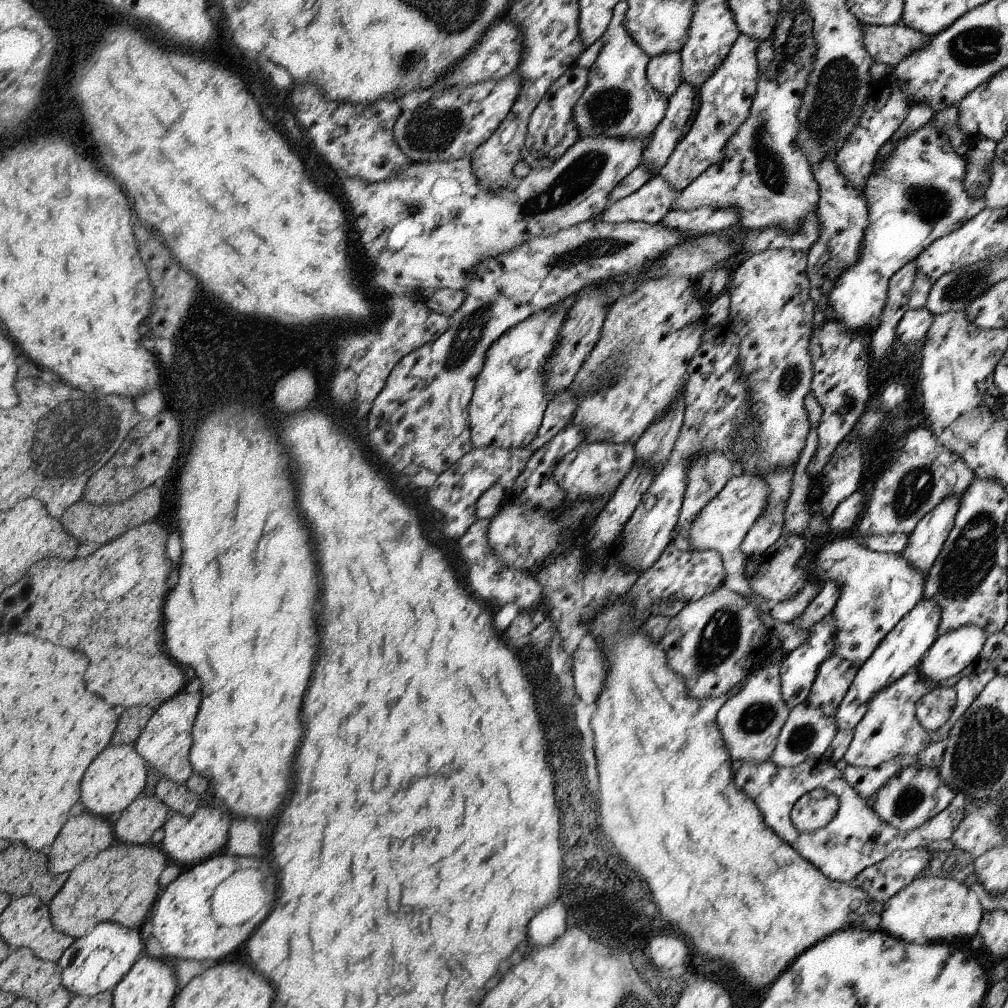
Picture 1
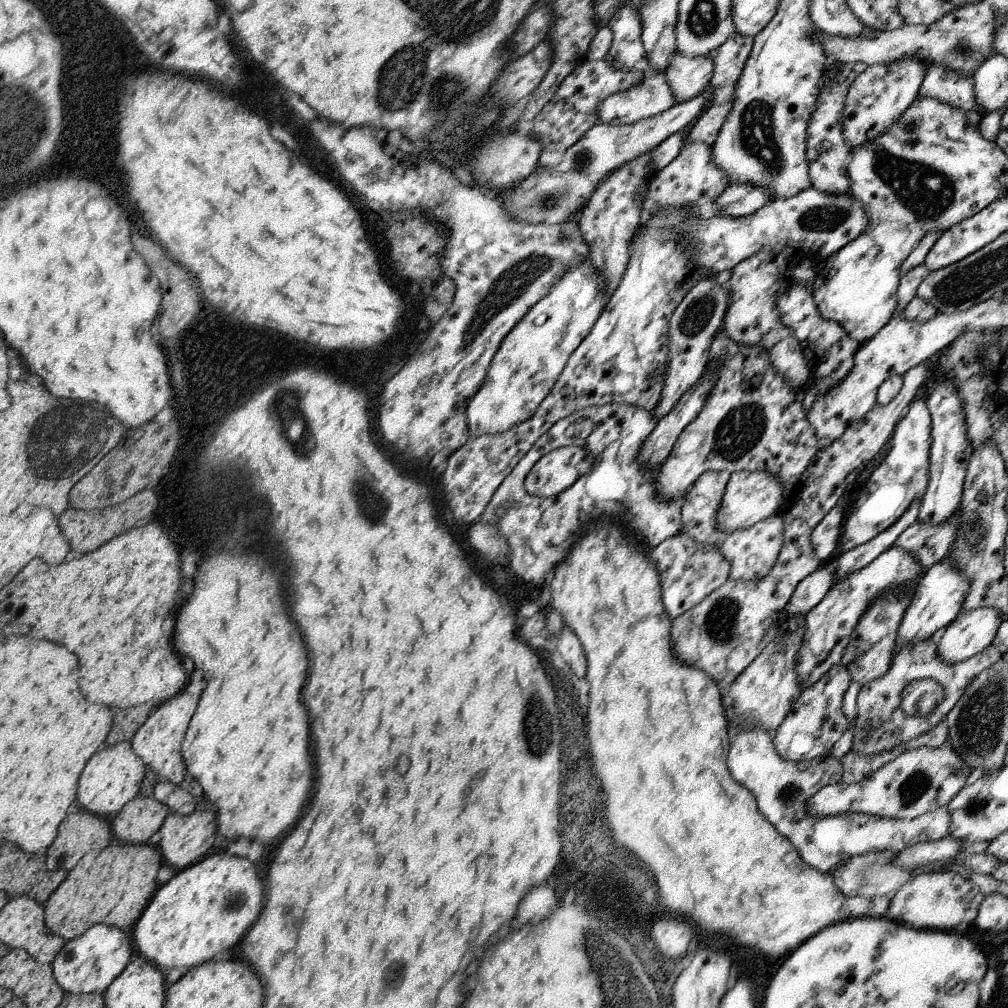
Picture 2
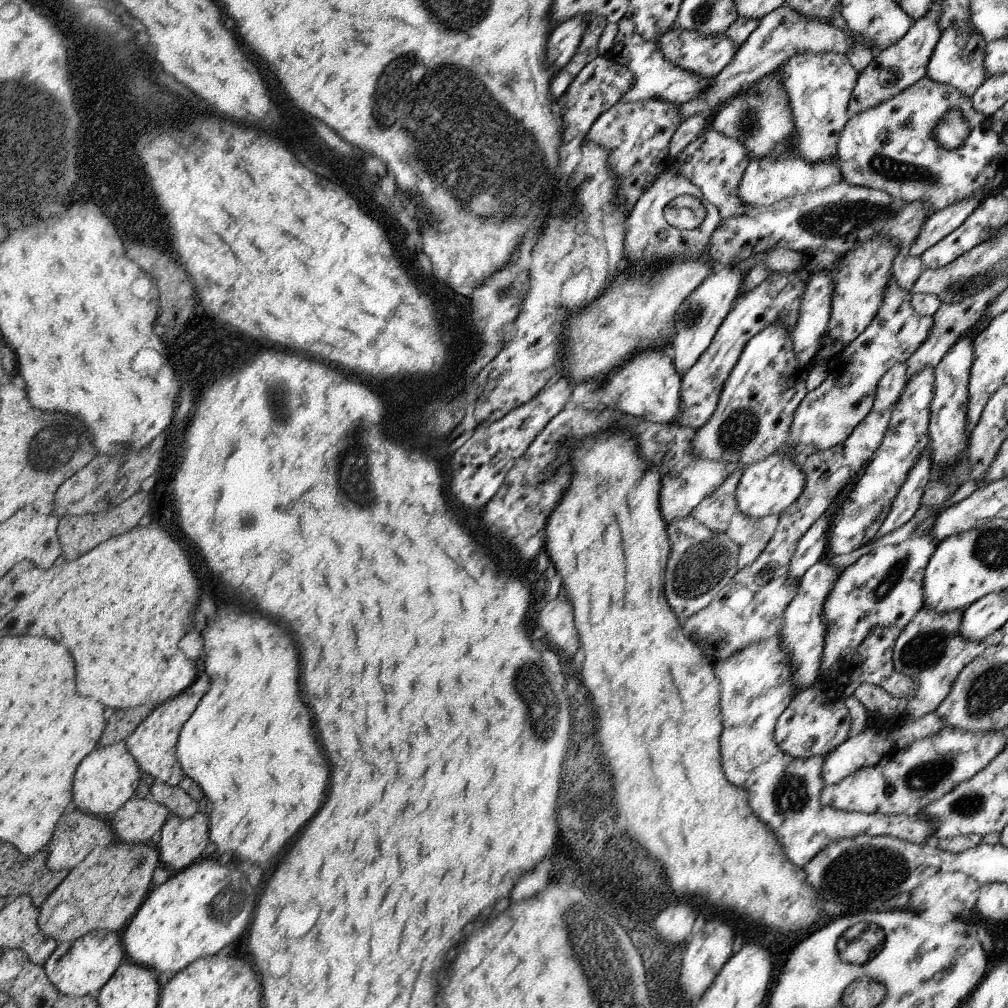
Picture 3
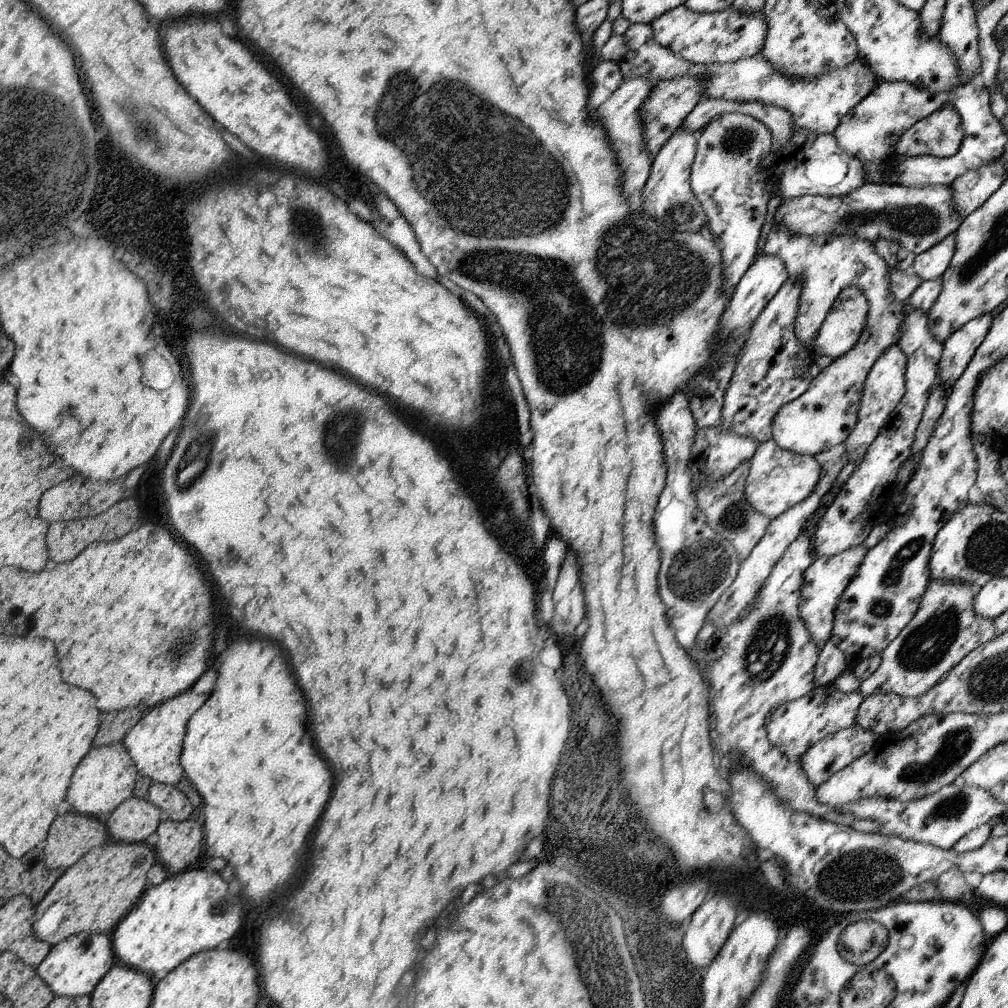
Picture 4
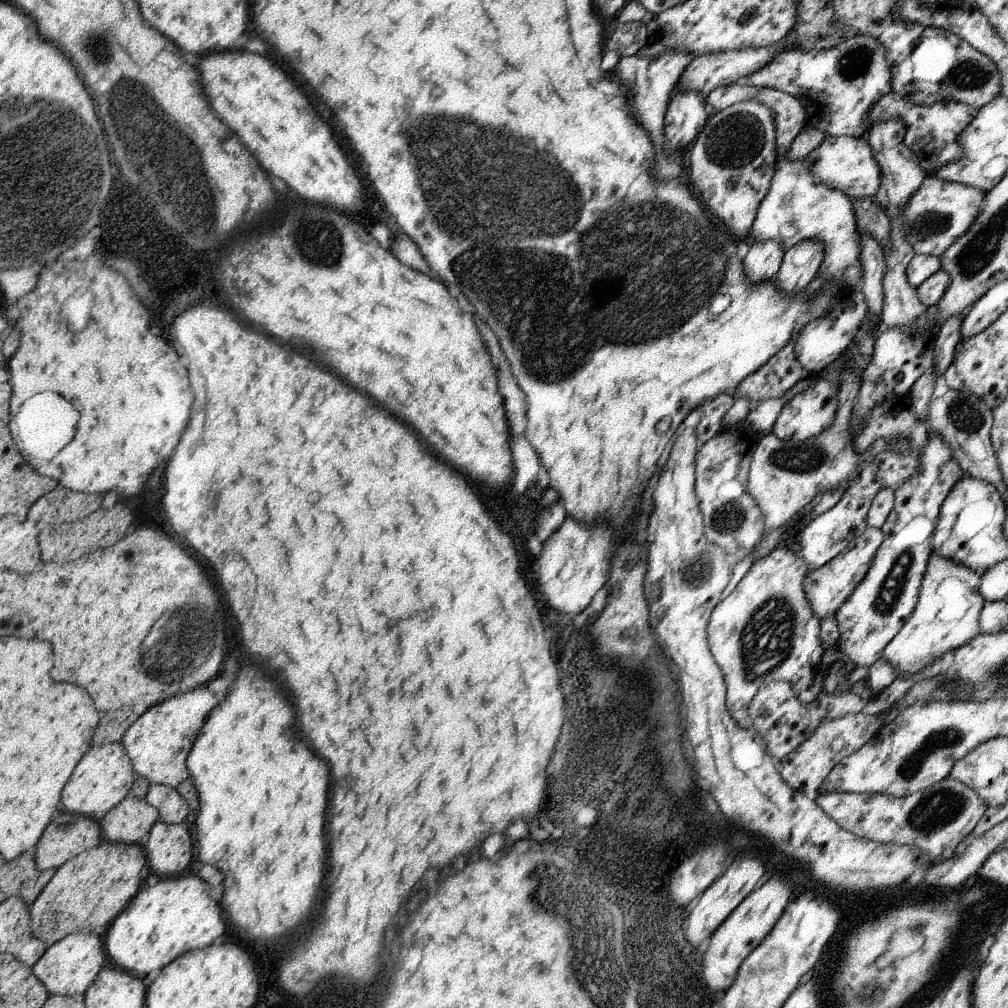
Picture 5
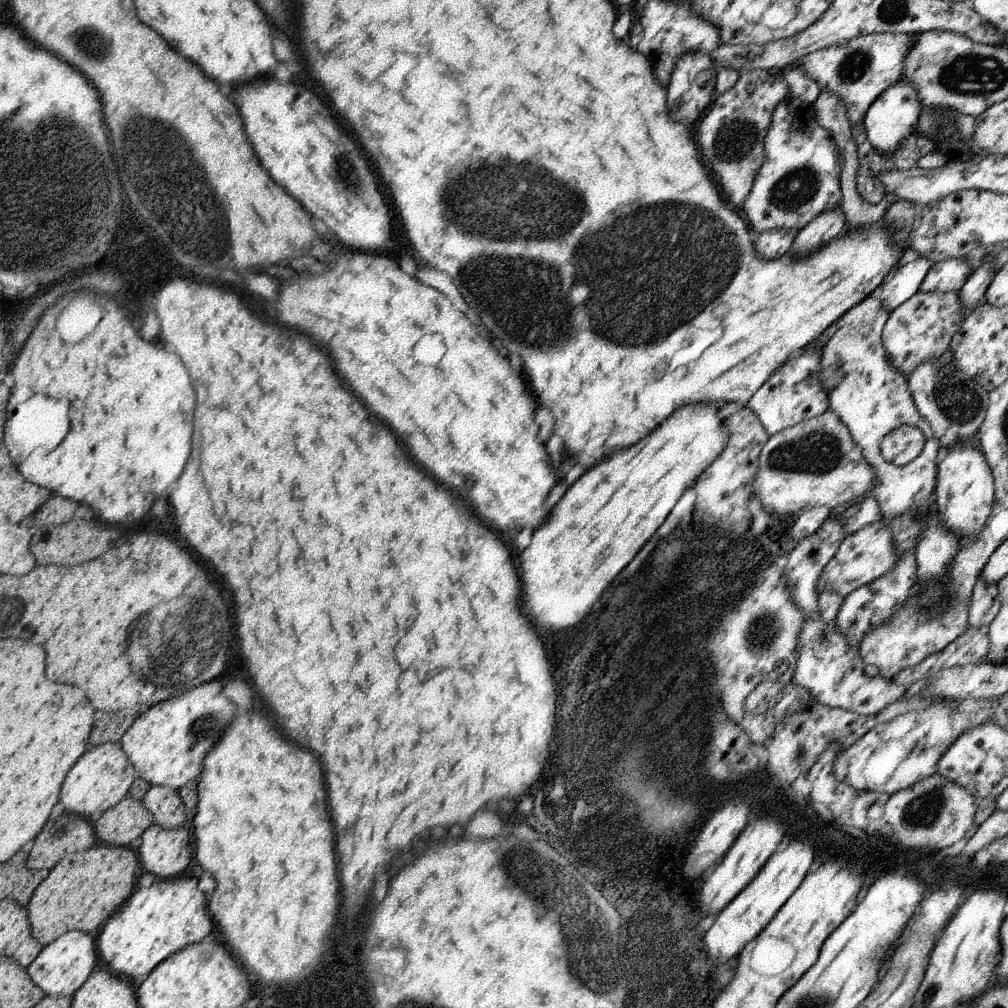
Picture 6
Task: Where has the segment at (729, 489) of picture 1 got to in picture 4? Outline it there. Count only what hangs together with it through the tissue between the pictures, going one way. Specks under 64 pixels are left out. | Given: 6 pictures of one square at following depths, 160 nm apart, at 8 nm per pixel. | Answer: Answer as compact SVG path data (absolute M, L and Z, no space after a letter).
M774 439L759 444L749 462L744 491L745 504L770 520L778 518L782 512L808 498L815 484L818 483L821 468L813 456L781 449Z

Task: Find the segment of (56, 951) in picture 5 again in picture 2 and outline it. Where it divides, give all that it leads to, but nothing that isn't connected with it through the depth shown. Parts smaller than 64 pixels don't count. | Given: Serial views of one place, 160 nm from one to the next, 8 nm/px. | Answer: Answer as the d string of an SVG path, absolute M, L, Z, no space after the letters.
M98 923L78 938L67 941L51 965L56 982L66 994L87 995L104 993L128 966L130 956L132 956L130 938L116 926Z

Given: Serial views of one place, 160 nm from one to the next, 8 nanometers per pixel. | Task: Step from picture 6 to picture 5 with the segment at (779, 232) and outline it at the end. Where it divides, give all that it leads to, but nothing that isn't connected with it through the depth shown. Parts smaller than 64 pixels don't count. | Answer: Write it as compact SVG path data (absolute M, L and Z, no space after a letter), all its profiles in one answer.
M779 241L749 242L745 248L744 272L753 284L774 280L783 264L786 249Z

